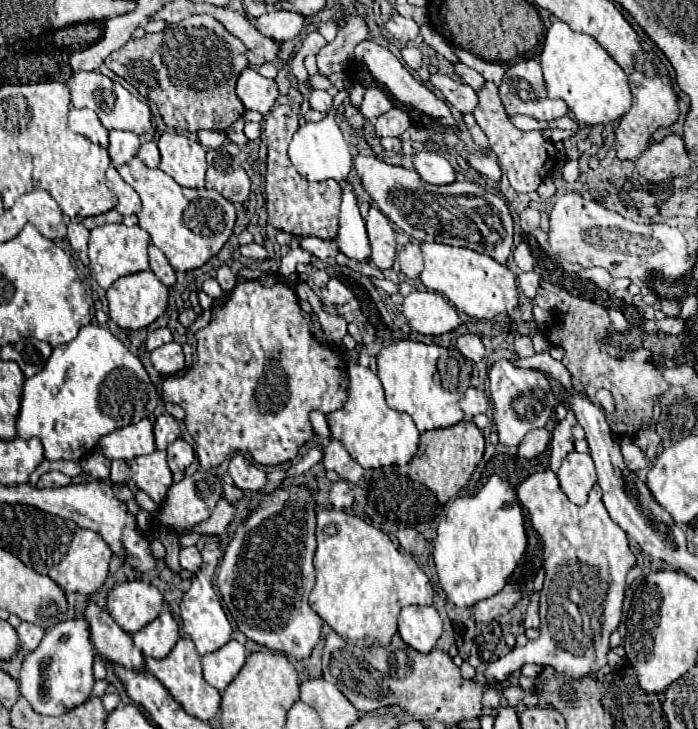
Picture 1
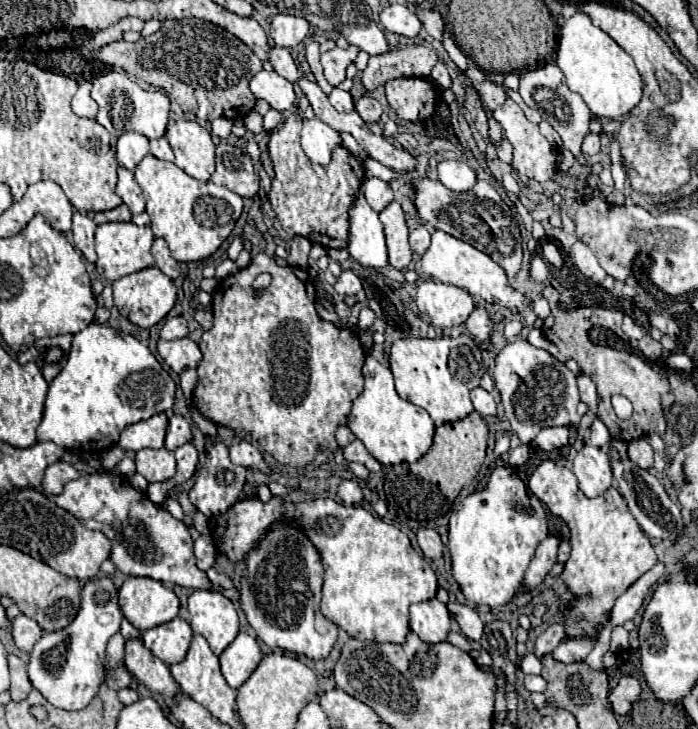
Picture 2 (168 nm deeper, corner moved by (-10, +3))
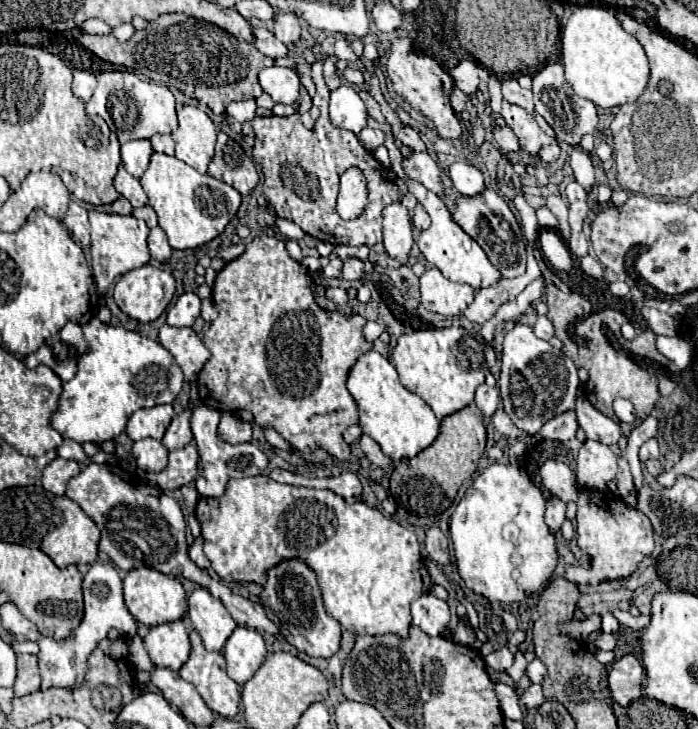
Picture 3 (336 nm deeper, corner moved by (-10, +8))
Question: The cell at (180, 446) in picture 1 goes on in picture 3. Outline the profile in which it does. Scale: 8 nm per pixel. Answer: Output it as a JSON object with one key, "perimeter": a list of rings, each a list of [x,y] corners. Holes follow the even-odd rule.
{"perimeter":[[[191,442],[181,450],[175,450],[169,454],[169,464],[159,474],[147,474],[147,480],[153,488],[159,490],[177,490],[181,486],[187,486],[197,476],[197,446]]]}

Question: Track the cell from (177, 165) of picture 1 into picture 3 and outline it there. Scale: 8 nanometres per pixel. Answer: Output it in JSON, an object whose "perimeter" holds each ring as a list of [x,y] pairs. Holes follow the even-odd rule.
{"perimeter":[[[183,106],[177,116],[179,126],[171,132],[177,144],[175,156],[195,168],[199,174],[207,174],[207,166],[211,162],[217,140],[215,124],[197,106]]]}

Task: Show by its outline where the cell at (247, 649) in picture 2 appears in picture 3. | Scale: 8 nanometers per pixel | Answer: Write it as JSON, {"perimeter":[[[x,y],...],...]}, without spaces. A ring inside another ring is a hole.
{"perimeter":[[[237,626],[223,648],[223,656],[227,660],[227,674],[237,684],[245,684],[265,660],[265,642],[261,632]]]}

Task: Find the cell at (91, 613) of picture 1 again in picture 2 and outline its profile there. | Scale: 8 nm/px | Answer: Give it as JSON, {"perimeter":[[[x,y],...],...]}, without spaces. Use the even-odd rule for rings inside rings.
{"perimeter":[[[131,639],[125,645],[125,667],[153,693],[163,697],[175,697],[179,693],[179,683],[173,679],[169,667],[159,661],[139,639]]]}

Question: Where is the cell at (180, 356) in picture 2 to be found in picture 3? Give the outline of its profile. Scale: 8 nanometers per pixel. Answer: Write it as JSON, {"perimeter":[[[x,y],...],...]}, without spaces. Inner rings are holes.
{"perimeter":[[[165,324],[159,330],[159,342],[173,354],[175,362],[185,374],[185,380],[189,382],[197,380],[197,374],[211,356],[191,328],[173,328]]]}

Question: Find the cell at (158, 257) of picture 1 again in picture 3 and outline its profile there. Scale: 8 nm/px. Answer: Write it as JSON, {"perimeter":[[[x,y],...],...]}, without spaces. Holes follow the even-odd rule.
{"perimeter":[[[153,228],[149,234],[149,250],[151,258],[157,262],[167,262],[171,258],[171,246],[167,242],[167,236],[161,228]]]}

